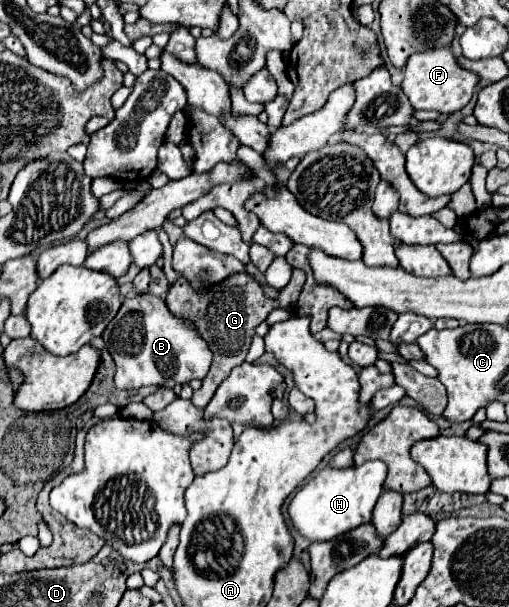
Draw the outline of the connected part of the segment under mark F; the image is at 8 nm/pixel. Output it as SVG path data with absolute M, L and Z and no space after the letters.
M449 46L445 48L433 48L425 52L417 52L409 56L405 68L403 68L405 80L403 80L403 92L409 98L411 106L415 110L435 110L441 114L453 114L467 106L471 100L475 86L479 84L479 76L461 68L457 64L457 58Z

